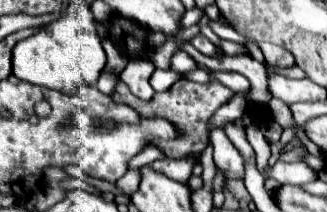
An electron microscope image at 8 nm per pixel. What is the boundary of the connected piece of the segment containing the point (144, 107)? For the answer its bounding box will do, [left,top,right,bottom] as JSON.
[111,72,235,160]

